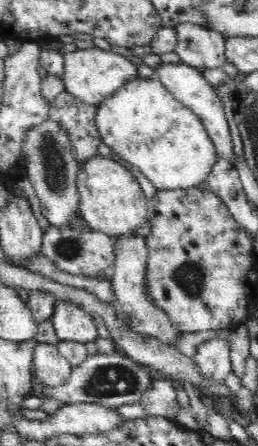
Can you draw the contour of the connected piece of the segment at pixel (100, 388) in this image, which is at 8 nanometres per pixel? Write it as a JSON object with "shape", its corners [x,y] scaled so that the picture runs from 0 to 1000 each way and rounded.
{"shape":[[[473,789],[345,798],[310,818],[287,821],[275,843],[248,863],[225,868],[151,865],[132,877],[155,881],[171,895],[225,895],[256,906],[380,904],[411,913],[473,913],[488,904],[519,904],[543,895],[581,863],[581,843],[550,827],[547,816],[504,807]]]}

